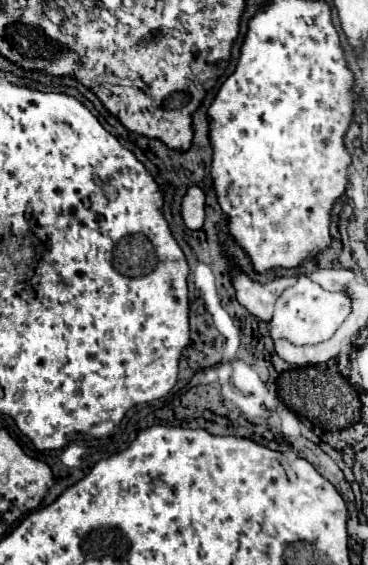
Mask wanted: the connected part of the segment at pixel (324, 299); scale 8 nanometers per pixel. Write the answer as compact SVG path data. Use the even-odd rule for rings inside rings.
M300 276L298 282L294 286L286 288L282 292L282 296L278 298L276 312L270 322L270 328L272 328L270 334L274 340L286 338L292 344L300 344L300 346L320 344L320 342L326 342L326 338L330 338L330 334L334 334L334 330L346 320L348 314L350 314L350 298L346 294L328 292L328 290L320 288L316 282L312 282L308 276ZM332 322L334 322L334 330L332 330Z

